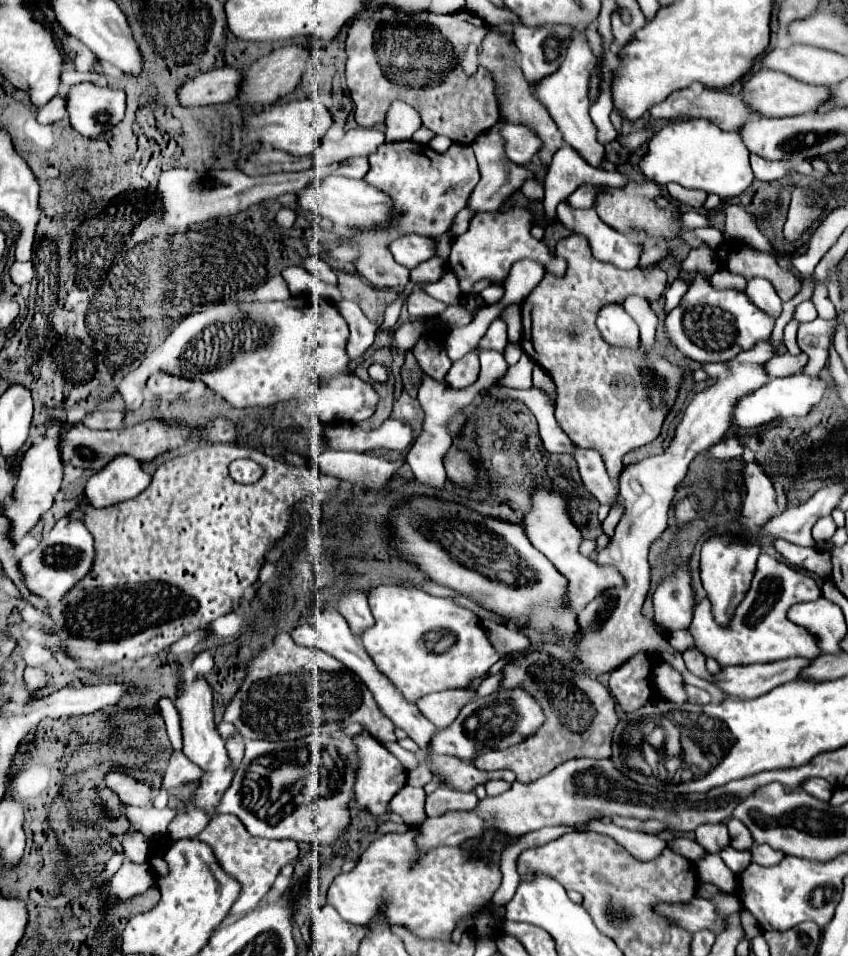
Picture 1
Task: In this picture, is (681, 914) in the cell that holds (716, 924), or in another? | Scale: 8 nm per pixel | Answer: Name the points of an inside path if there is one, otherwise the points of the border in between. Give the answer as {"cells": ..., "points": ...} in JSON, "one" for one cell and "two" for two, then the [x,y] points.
{"cells":"one","points":[[699,921]]}

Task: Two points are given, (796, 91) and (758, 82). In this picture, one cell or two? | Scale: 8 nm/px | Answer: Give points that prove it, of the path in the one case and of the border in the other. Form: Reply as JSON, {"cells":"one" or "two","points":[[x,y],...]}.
{"cells":"one","points":[[777,87]]}

